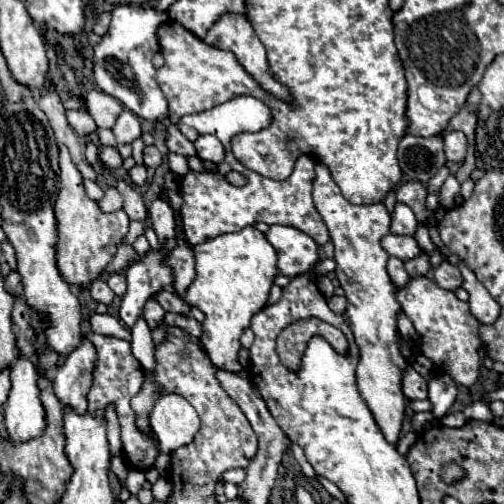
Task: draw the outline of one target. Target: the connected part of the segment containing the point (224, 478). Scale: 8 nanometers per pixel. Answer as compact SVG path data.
M231 469L231 471L225 471L219 477L219 483L235 483L235 485L241 485L243 479L245 479L245 471L243 469Z

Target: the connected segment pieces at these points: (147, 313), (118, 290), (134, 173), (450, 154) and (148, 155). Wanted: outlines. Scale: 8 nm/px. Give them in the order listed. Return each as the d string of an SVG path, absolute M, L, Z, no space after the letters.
M149 299L149 301L145 303L145 311L143 311L143 317L145 317L147 325L149 325L151 329L155 329L155 327L159 327L159 325L163 323L163 317L165 317L165 309L159 305L159 301L157 301L157 299Z
M113 273L113 275L107 279L107 283L109 283L109 287L113 289L115 295L119 295L119 297L125 295L125 275L123 275L123 273Z
M135 165L131 171L129 171L129 183L133 185L133 187L143 187L143 185L147 185L147 171L145 171L145 167L139 167L139 165Z
M451 131L445 135L445 156L448 161L460 163L467 153L467 138L461 131Z
M145 147L145 167L151 167L151 169L157 169L159 165L163 163L163 155L159 153L157 147Z

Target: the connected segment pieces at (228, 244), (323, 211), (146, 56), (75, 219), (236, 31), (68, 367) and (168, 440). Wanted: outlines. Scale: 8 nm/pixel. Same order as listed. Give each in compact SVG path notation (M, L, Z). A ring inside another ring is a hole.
M245 227L237 233L225 233L195 247L197 277L183 293L183 301L191 307L199 307L205 313L201 341L209 359L227 371L241 371L237 361L241 349L239 337L249 327L249 321L259 313L269 299L269 289L279 275L277 251L267 237L255 229Z
M323 163L315 165L315 173L317 177L313 183L313 203L329 229L331 241L335 243L335 261L337 261L335 273L349 301L343 317L349 323L361 351L357 365L357 387L369 411L373 413L373 419L381 429L383 437L391 445L397 445L407 401L401 391L401 377L403 369L407 367L407 361L399 355L397 313L401 309L399 303L395 301L395 287L385 269L389 255L379 245L381 237L389 233L391 215L387 213L383 203L371 205L349 203L341 195L341 189L337 187L329 169Z
M121 4L113 9L108 31L95 47L93 73L101 91L119 99L129 111L133 111L141 119L155 123L169 119L169 107L165 95L155 81L155 67L151 65L151 57L159 51L157 27L167 19L167 11L143 6Z
M59 145L59 165L61 165L61 189L55 203L55 215L59 221L59 257L57 265L67 283L77 283L87 287L111 261L117 251L117 245L123 243L123 237L129 229L129 217L123 211L103 213L93 199L87 197L83 187L83 175L77 165L71 161L71 155L65 145Z
M223 13L223 15L219 17L219 21L217 21L217 23L209 29L209 33L205 35L205 43L213 45L213 47L217 47L217 49L225 49L225 51L235 53L237 59L241 61L241 65L247 69L247 73L253 75L263 89L267 89L269 93L273 93L273 95L279 97L279 99L291 99L291 97L289 97L289 89L283 87L281 83L277 83L277 81L271 77L269 65L267 65L267 57L265 57L265 47L263 47L263 43L259 41L255 29L251 27L247 15L241 15L241 13Z
M83 335L77 349L67 355L63 369L55 375L53 391L63 405L75 405L79 413L87 409L87 393L93 383L93 369L97 365L97 351L93 343Z
M177 393L161 395L149 421L159 439L159 454L168 454L177 447L189 445L199 431L199 415L193 405Z

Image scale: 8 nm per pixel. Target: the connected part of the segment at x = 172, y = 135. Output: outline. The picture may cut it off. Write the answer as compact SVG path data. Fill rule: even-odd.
M169 125L167 127L169 131L169 139L167 139L167 147L171 153L177 153L177 155L183 155L183 157L197 157L197 151L195 151L195 145L185 139L179 129L175 125Z

